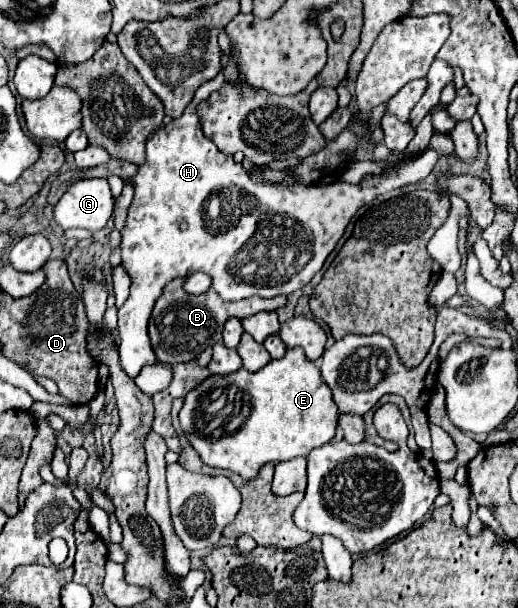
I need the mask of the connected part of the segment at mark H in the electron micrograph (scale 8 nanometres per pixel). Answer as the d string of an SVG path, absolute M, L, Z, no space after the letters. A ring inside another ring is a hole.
M222 52L222 70L217 78L211 82L205 82L203 86L197 88L191 104L183 110L183 114L175 120L171 120L167 126L161 126L149 140L147 140L147 158L139 172L129 178L127 182L133 184L135 196L129 206L129 216L127 216L127 228L123 230L123 242L121 242L121 252L123 252L123 266L127 268L131 276L131 294L127 302L119 308L119 334L121 334L121 346L119 346L119 364L121 370L135 378L141 368L157 364L157 356L151 348L149 336L147 336L147 322L151 316L151 308L159 294L163 292L163 286L177 278L177 276L187 276L191 272L205 272L207 276L213 278L213 288L223 300L245 300L249 296L261 296L261 298L273 298L279 294L293 294L295 290L301 290L311 282L311 278L321 270L323 262L331 254L331 250L337 246L339 238L343 236L349 220L355 216L355 212L365 206L367 202L375 200L379 194L403 188L407 184L417 184L425 180L437 160L439 154L435 150L425 150L419 156L407 160L401 164L399 170L389 172L387 176L367 176L361 184L347 184L347 182L335 182L323 186L277 186L269 182L253 182L249 172L233 160L233 156L219 152L219 148L205 138L201 132L199 116L197 116L197 104L207 98L213 90L221 88L224 83L224 69L229 61L228 56ZM213 192L219 192L221 198L221 208L227 214L225 218L229 224L213 232L203 218L203 204L209 200ZM233 208L239 208L237 224L233 224L235 216L229 212L235 212Z

